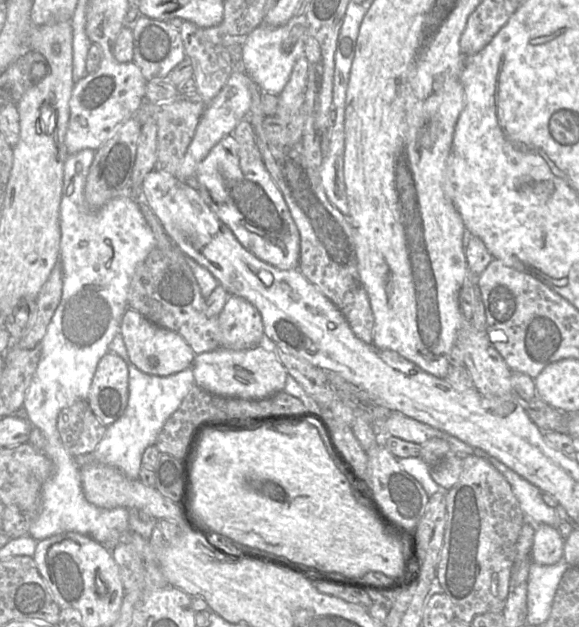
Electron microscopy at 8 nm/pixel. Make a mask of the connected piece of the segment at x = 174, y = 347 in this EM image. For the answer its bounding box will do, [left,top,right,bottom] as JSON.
[120,308,196,376]

